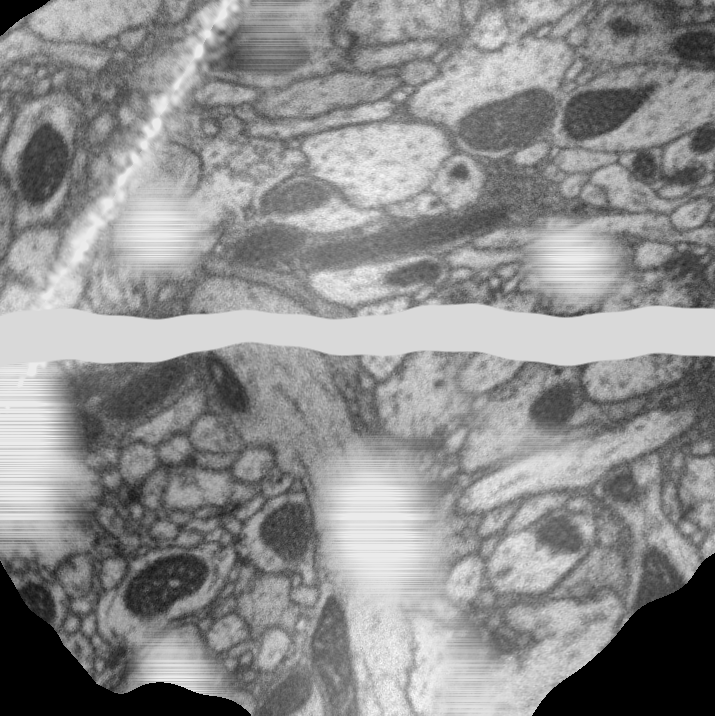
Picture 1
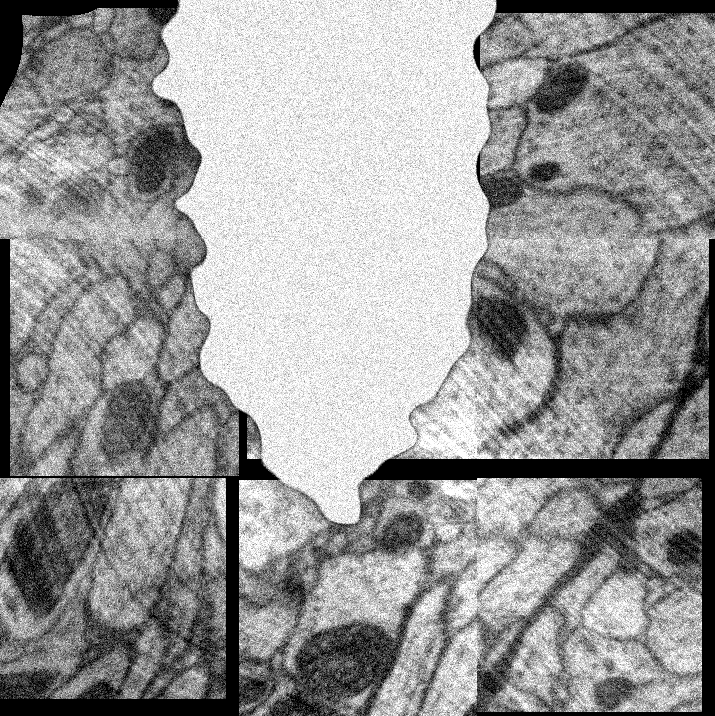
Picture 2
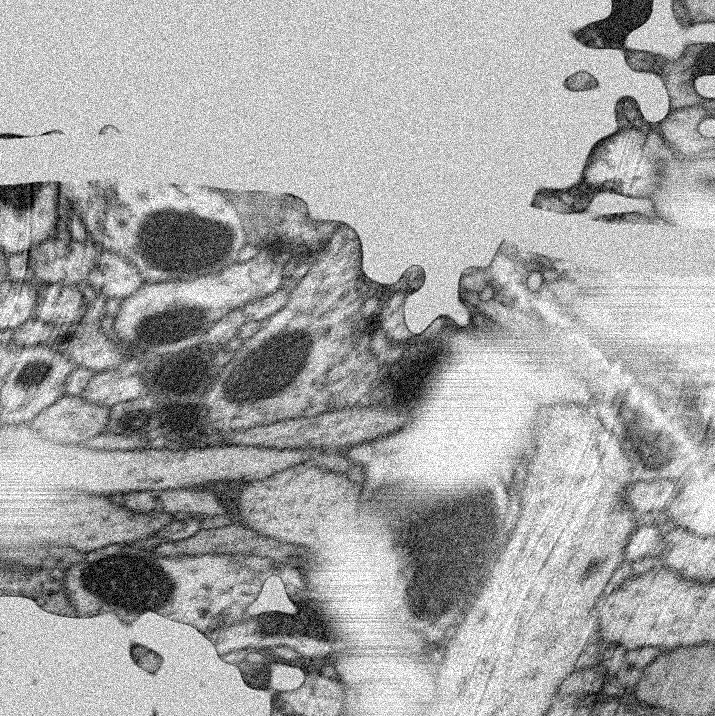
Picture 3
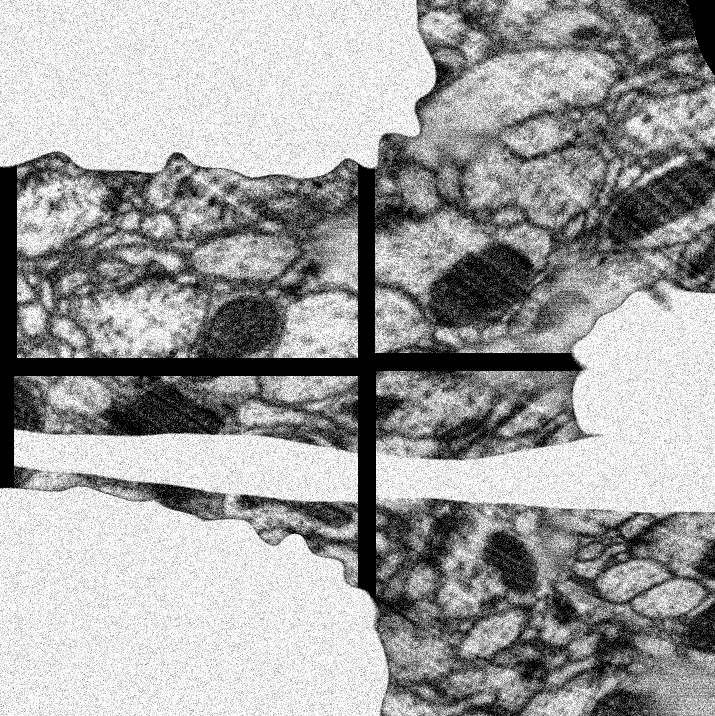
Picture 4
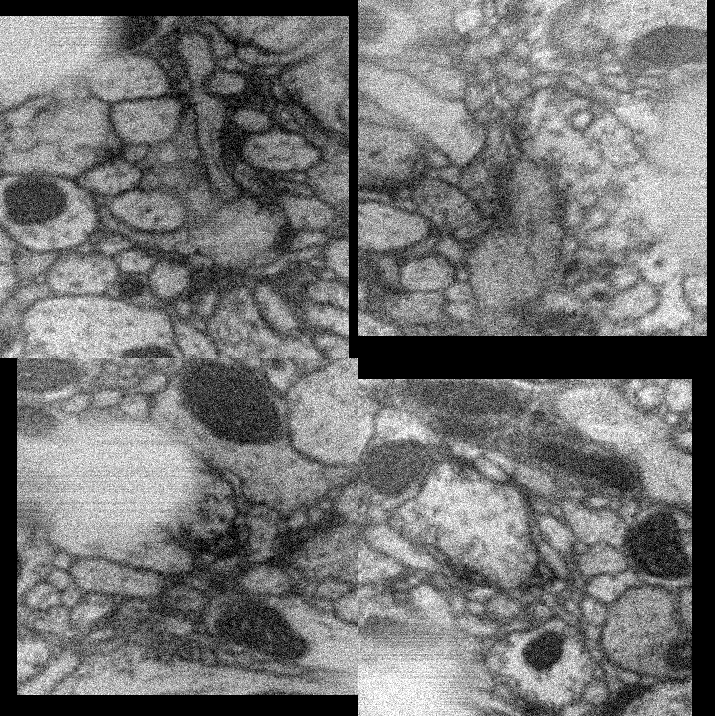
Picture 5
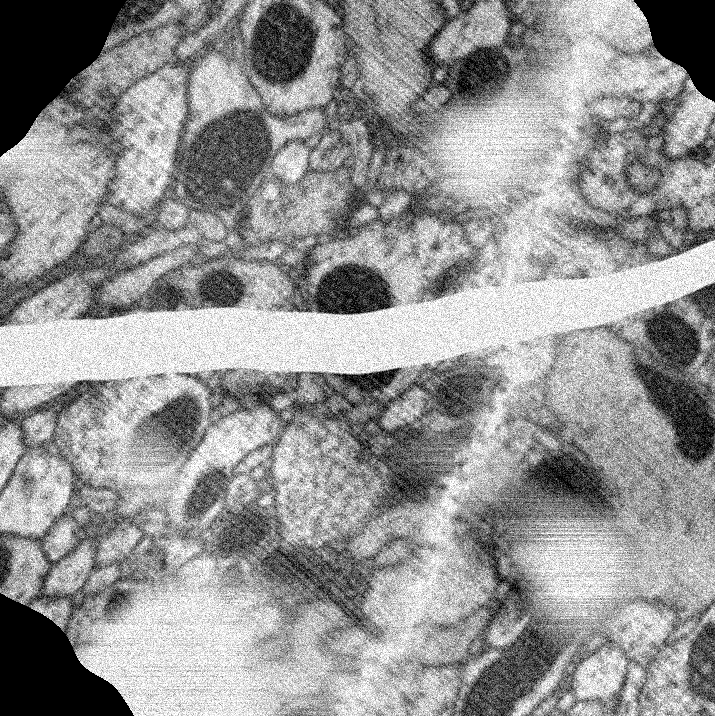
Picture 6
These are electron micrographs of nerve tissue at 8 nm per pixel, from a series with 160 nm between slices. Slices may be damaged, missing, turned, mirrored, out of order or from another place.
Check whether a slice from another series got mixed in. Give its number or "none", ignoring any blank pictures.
2

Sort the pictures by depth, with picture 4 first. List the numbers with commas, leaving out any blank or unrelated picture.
4, 5, 1, 6, 3

